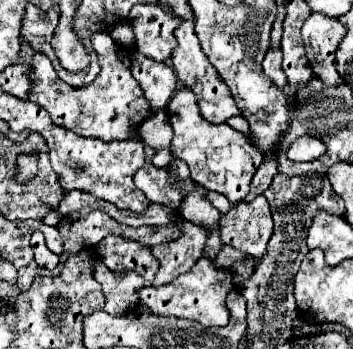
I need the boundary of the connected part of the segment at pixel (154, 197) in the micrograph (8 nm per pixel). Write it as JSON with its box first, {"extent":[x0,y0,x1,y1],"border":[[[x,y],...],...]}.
{"extent":[134,147,182,209],"border":[[[146,147],[146,165],[136,173],[134,183],[138,189],[144,191],[148,201],[152,203],[162,203],[170,209],[178,209],[182,201],[182,193],[168,183],[168,171],[158,169],[150,163],[150,157],[154,155],[152,147]]]}

